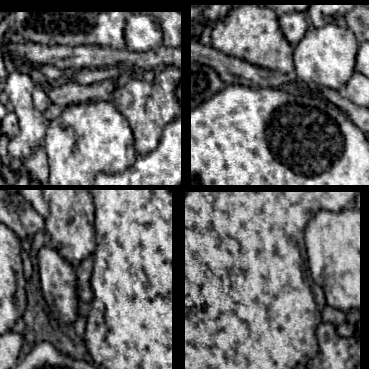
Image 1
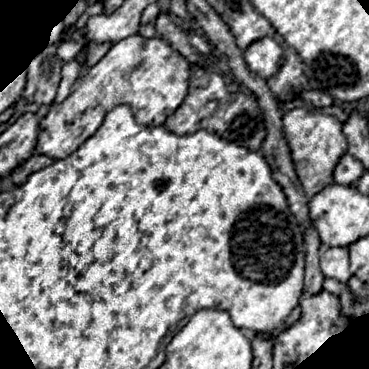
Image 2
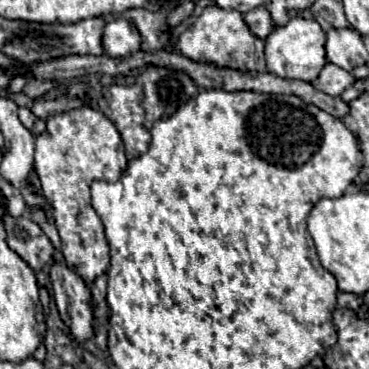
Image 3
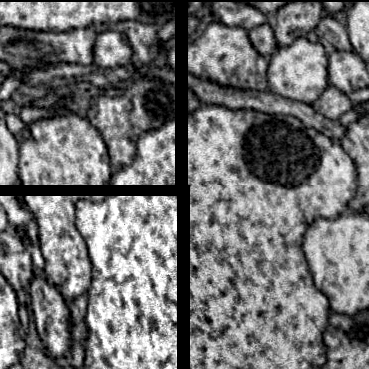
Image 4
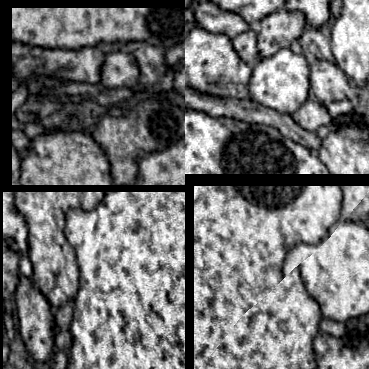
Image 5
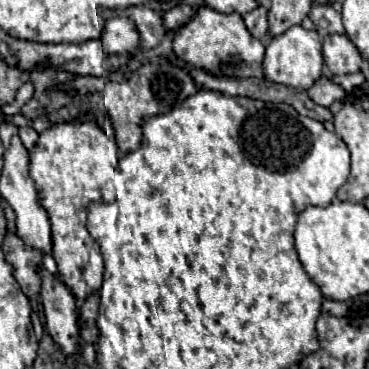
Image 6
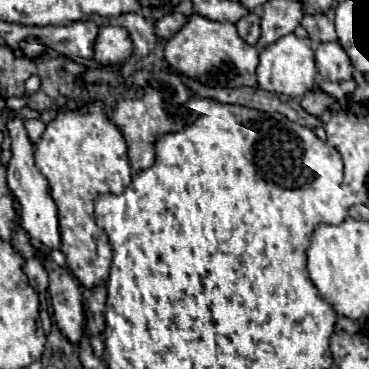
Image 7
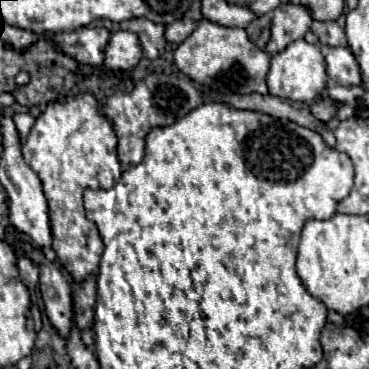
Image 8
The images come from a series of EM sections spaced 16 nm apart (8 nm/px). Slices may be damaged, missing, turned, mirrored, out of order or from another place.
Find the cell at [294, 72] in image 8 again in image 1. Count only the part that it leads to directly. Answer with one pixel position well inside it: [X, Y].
[326, 59]

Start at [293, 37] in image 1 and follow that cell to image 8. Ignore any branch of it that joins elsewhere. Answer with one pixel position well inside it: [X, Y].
[259, 32]

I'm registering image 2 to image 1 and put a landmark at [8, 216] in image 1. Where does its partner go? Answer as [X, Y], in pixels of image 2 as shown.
[36, 68]

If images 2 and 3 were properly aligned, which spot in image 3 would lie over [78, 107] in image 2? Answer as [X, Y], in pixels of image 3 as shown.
[70, 225]

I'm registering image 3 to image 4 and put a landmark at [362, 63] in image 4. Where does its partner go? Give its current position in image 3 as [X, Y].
[359, 39]

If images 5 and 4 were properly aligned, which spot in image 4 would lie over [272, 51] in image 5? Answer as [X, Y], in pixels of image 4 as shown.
[289, 42]

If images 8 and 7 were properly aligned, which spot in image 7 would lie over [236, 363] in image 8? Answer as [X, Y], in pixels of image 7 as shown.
[246, 368]

